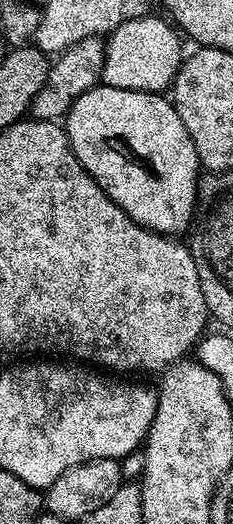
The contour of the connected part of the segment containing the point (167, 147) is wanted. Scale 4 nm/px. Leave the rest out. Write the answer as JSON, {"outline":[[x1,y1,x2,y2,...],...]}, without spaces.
{"outline":[[96,84,91,90,86,90,83,95,75,99,70,112,65,115,65,129,77,160,85,168,85,172,89,172,89,176,93,176,95,183,106,192,109,200,113,200,113,204,117,208,124,210,137,225,144,226,146,230,156,230,158,234,166,234,168,236,179,236,182,235,181,232,186,226,188,229,192,225,193,219,197,214,197,195,201,167,197,156,197,148,193,144,189,132,185,132,185,124,181,124,181,116,177,116,174,101,167,99,166,102,163,97,162,93,150,94,149,92,137,92,136,90,126,90,125,88,113,88,106,84]]}

